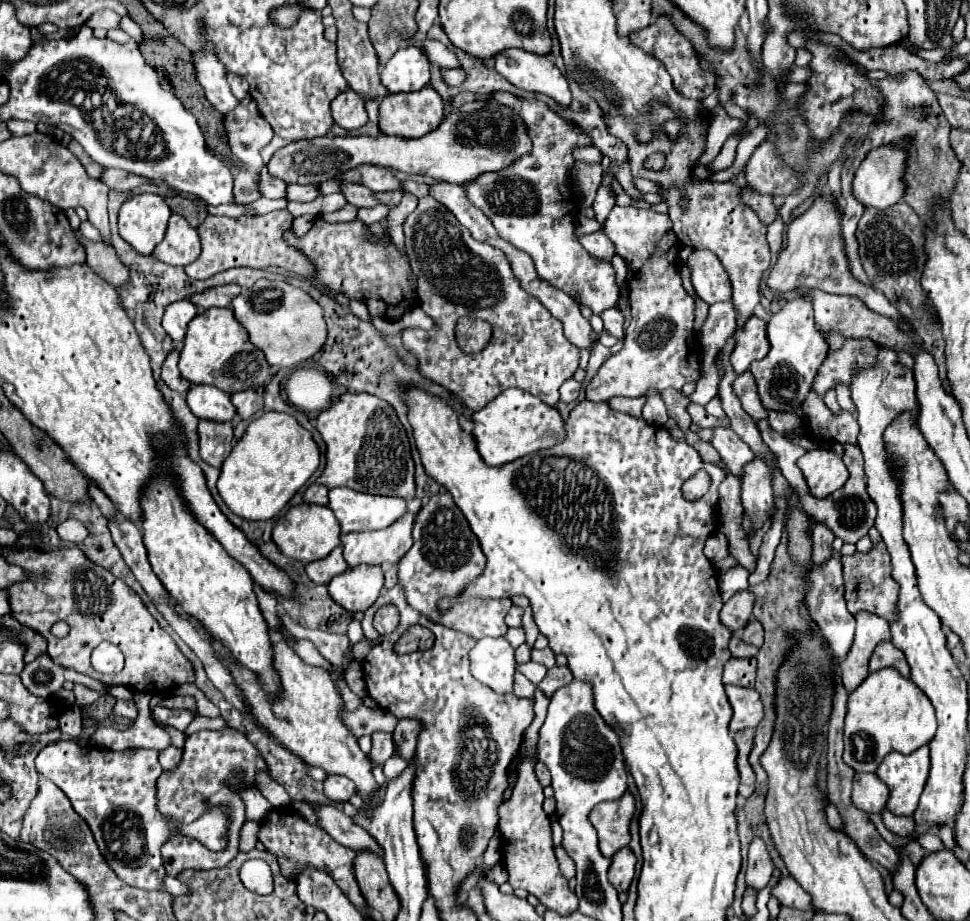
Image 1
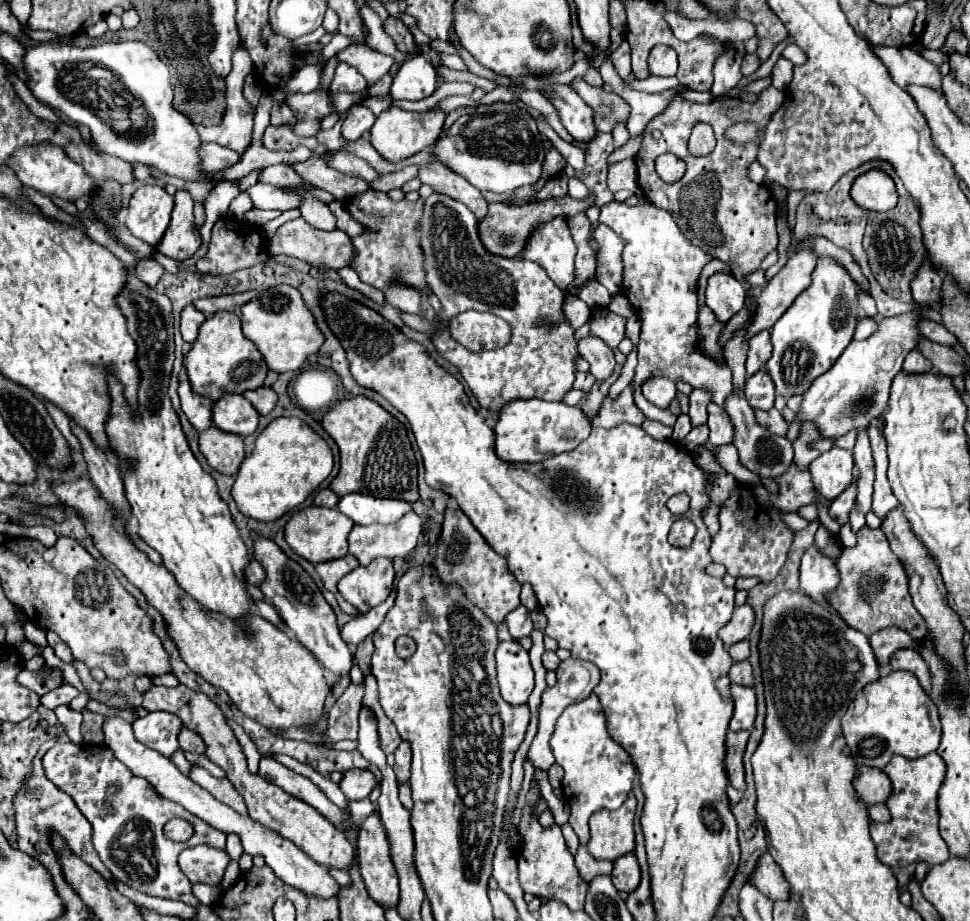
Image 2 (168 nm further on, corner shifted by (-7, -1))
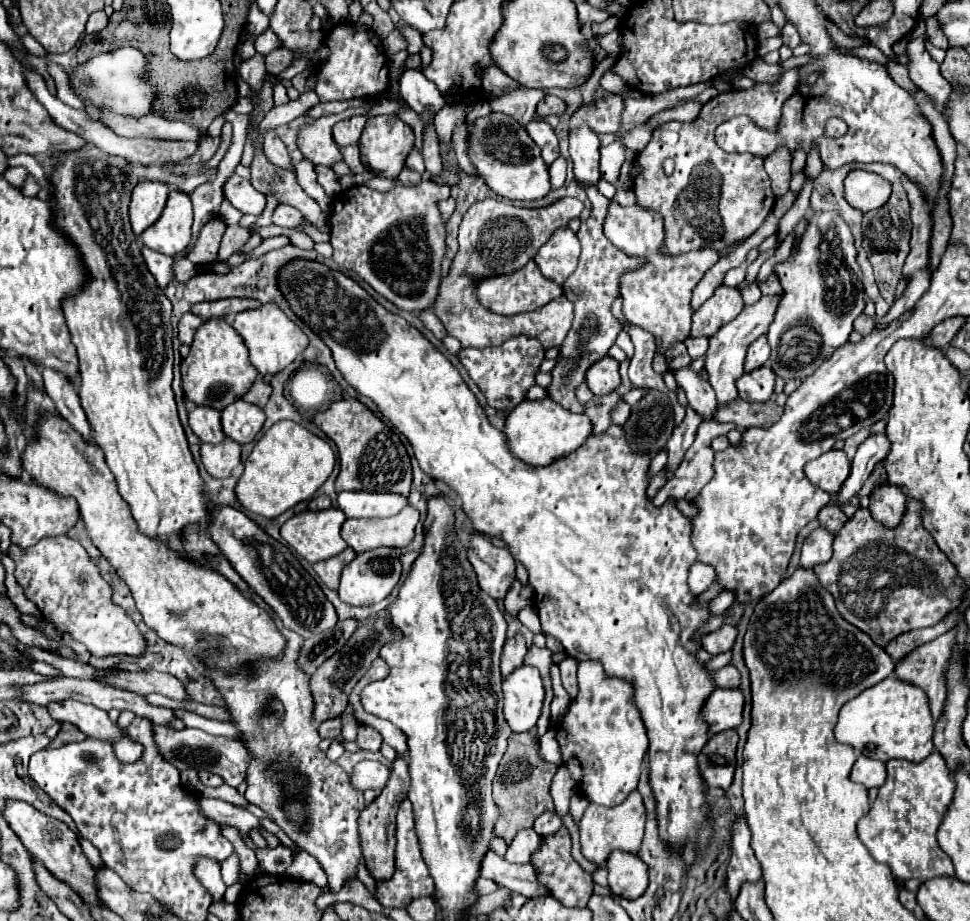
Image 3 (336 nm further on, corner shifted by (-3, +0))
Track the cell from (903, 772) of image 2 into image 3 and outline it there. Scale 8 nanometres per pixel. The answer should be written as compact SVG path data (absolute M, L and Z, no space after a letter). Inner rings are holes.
M932 752L922 762L888 760L888 778L878 790L870 812L858 822L858 838L868 848L876 862L892 868L896 880L918 878L922 882L934 876L954 876L950 856L938 846L936 830L950 798L954 794L954 780L938 752Z

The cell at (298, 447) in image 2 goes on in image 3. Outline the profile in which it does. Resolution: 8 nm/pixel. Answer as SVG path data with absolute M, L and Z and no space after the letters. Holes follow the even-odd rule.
M280 420L256 442L248 462L244 464L244 474L236 484L236 496L248 512L276 518L298 502L312 498L332 474L334 462L336 458L328 442L292 420Z

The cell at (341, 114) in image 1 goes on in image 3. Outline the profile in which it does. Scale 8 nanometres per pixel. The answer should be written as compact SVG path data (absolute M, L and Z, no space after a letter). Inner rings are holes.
M352 116L352 118L346 118L346 120L340 120L338 124L334 124L332 128L332 136L334 136L334 142L338 146L350 146L350 144L356 144L360 140L360 134L366 126L366 116Z

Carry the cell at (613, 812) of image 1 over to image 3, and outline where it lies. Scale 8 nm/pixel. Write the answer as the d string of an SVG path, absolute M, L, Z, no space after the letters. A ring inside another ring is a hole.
M636 790L630 792L626 802L622 802L620 806L614 806L614 808L590 804L580 820L580 846L582 846L584 858L598 866L604 866L606 858L614 850L624 850L624 852L636 854L638 846L642 842L642 834L644 834L644 820L646 818L644 818L642 796Z

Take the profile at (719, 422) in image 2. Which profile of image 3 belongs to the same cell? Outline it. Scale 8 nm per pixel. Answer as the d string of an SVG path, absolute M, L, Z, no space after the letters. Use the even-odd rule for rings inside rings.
M690 368L676 370L674 378L676 378L678 386L684 388L688 404L702 416L702 420L706 420L706 422L714 420L718 402L716 402L716 394L714 394L712 386L708 382L702 382L702 378L698 378L698 372L692 372Z

